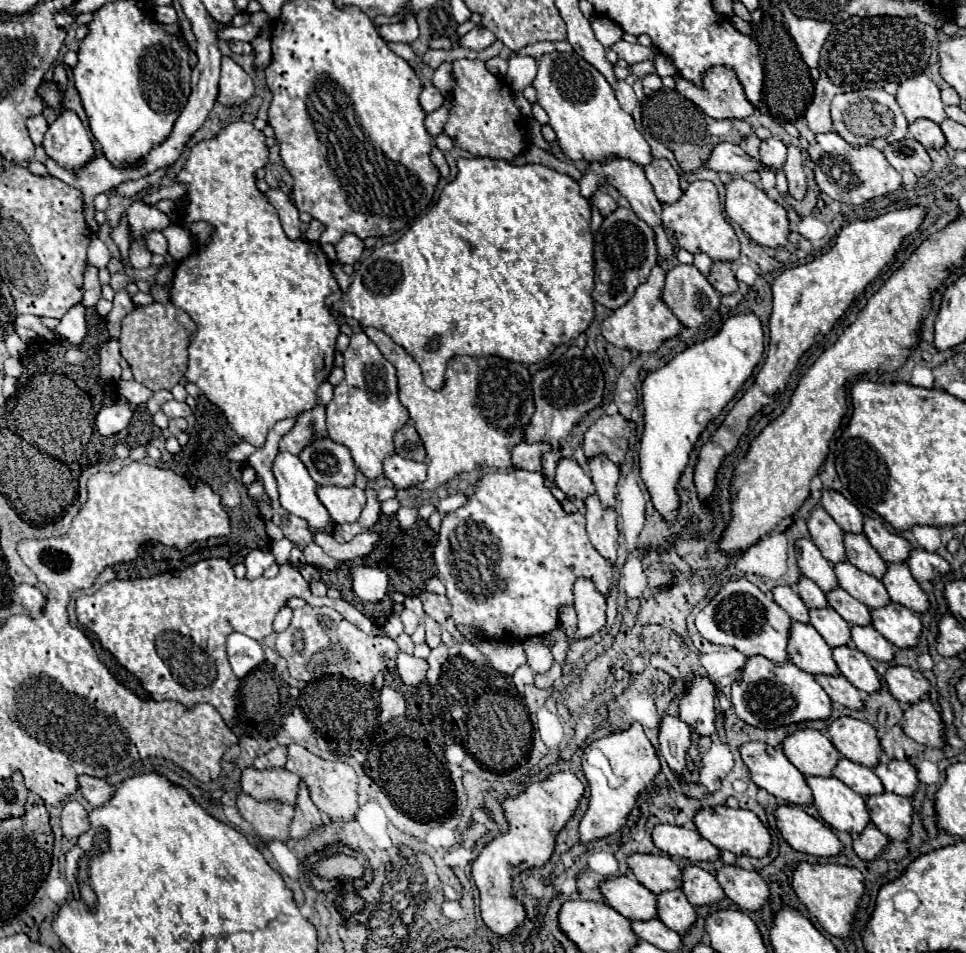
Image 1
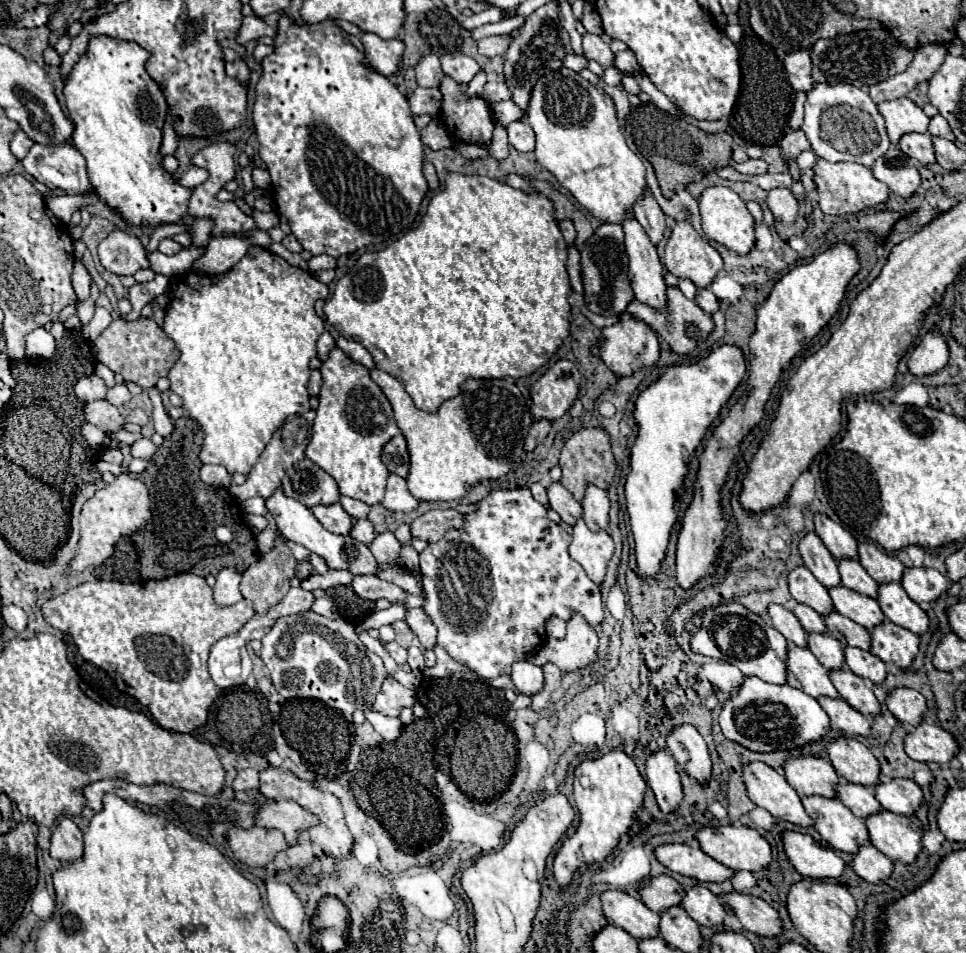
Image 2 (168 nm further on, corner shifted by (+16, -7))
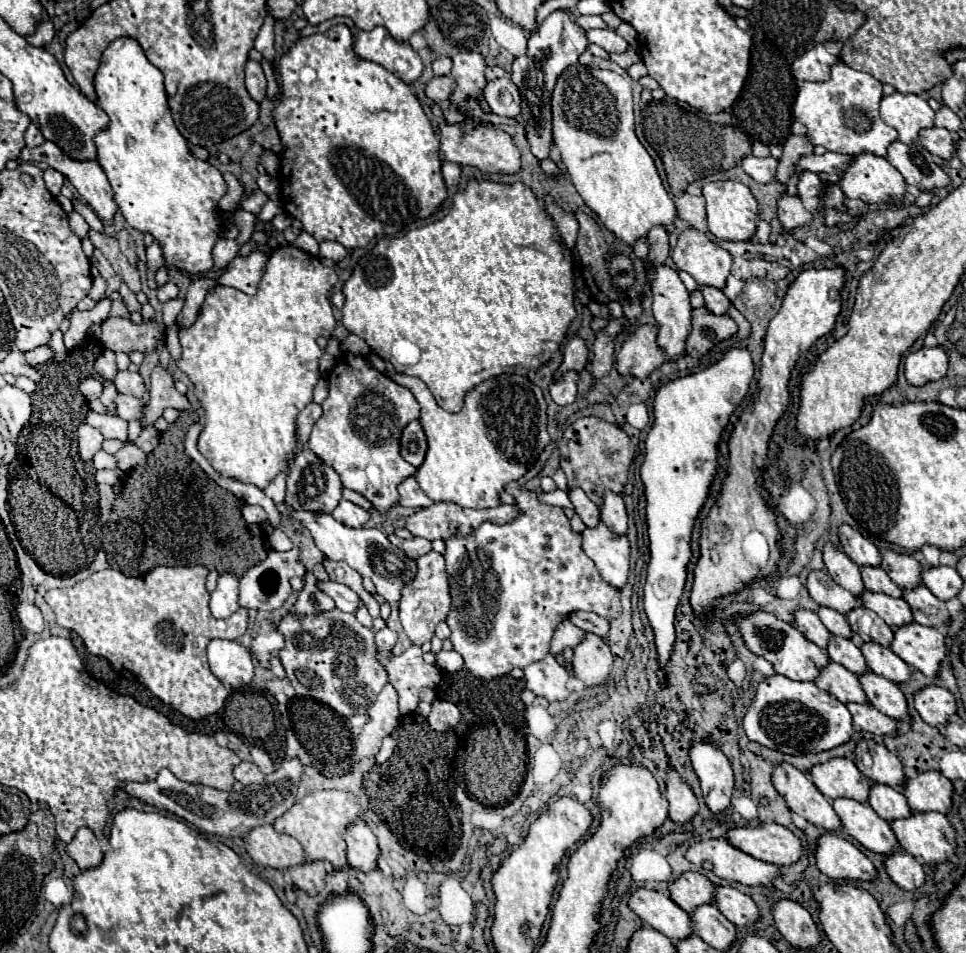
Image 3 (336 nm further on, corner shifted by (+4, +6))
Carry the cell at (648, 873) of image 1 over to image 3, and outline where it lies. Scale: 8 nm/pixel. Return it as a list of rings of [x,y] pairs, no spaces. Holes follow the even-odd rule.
[[[694,871],[682,873],[676,881],[668,885],[670,899],[680,905],[686,913],[692,913],[698,905],[712,903],[714,899],[714,885],[702,875]]]

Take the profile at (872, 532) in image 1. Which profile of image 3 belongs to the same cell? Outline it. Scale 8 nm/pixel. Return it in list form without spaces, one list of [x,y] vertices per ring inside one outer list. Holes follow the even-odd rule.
[[[882,549],[882,569],[900,589],[910,589],[920,585],[920,563],[908,555],[892,549]]]

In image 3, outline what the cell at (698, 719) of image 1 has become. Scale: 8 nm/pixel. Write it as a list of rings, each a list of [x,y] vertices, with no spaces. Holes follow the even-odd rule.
[[[702,739],[690,747],[690,761],[700,779],[702,795],[710,811],[724,811],[730,805],[734,791],[734,773],[728,757],[712,739]]]

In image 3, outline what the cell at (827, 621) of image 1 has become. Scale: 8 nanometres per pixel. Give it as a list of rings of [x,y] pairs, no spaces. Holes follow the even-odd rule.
[[[832,635],[828,641],[828,655],[832,661],[848,667],[848,671],[852,671],[854,675],[862,675],[868,669],[860,649],[852,643],[852,639]]]

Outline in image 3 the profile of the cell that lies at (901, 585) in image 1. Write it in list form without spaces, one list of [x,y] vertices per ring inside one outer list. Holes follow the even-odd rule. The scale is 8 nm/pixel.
[[[916,585],[912,589],[906,589],[902,599],[910,605],[914,621],[920,625],[942,629],[948,625],[950,615],[946,609],[946,603],[934,597],[924,585]]]

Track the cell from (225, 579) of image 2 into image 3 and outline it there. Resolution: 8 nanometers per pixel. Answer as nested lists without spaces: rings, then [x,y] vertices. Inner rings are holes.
[[[222,573],[218,579],[216,589],[212,591],[210,599],[210,611],[216,619],[230,617],[240,605],[238,605],[238,577],[234,573]]]

